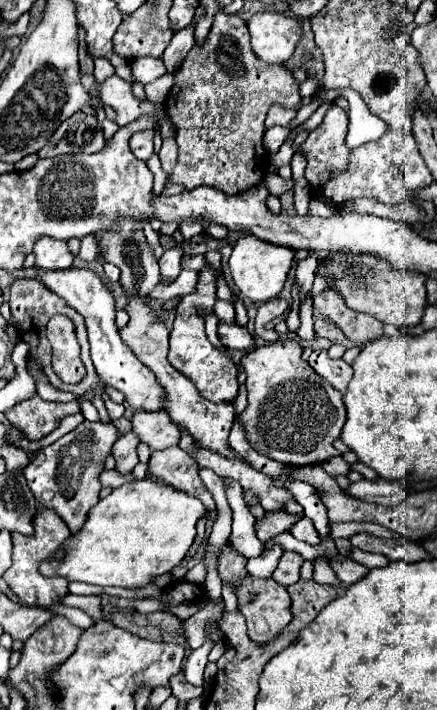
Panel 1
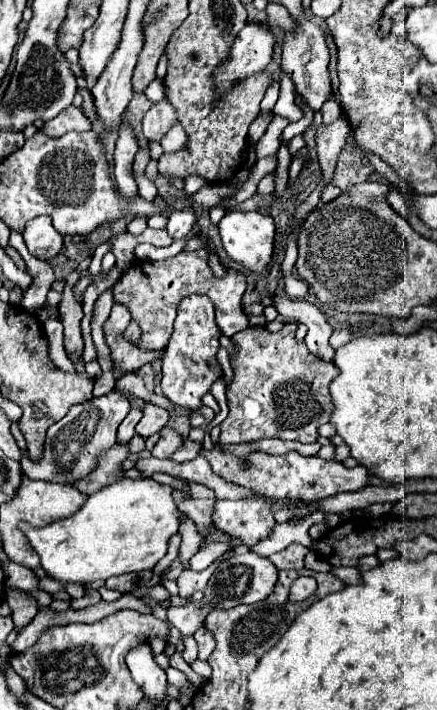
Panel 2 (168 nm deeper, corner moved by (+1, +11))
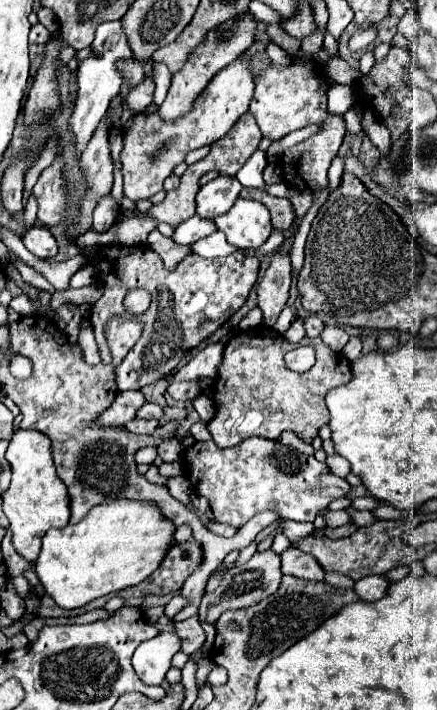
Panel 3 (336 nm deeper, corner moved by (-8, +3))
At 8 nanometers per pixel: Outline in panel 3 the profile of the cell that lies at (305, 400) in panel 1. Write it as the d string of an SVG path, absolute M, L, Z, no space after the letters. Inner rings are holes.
M257 325L245 331L239 331L237 335L233 335L229 339L229 343L223 349L223 361L219 367L219 375L215 381L215 413L213 417L207 421L207 429L213 437L213 441L219 447L233 447L237 443L241 443L247 437L267 437L267 439L279 439L279 435L285 429L293 429L295 433L299 433L303 439L313 441L313 437L319 433L321 425L329 423L329 413L327 413L327 405L325 405L325 395L335 389L345 385L347 381L351 381L351 363L345 355L331 351L319 337L317 339L309 339L303 337L299 343L289 343L281 333L277 333L271 327L265 325ZM299 345L311 345L317 351L317 363L305 371L305 373L293 373L285 367L285 353L299 347Z

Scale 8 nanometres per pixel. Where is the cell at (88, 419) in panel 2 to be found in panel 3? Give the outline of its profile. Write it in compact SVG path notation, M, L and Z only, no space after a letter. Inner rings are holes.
M121 391L113 405L99 417L101 425L113 425L113 427L123 427L127 421L131 421L139 407L145 403L145 397L141 391Z

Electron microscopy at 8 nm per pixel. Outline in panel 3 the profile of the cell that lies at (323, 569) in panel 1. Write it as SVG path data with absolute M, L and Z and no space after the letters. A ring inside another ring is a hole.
M371 575L371 577L363 577L355 583L355 593L359 595L361 601L379 601L387 589L389 589L389 581L385 575Z

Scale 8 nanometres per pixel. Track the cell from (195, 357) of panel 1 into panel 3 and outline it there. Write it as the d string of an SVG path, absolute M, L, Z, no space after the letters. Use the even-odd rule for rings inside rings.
M175 381L167 387L167 393L177 401L193 401L201 391L197 381Z

